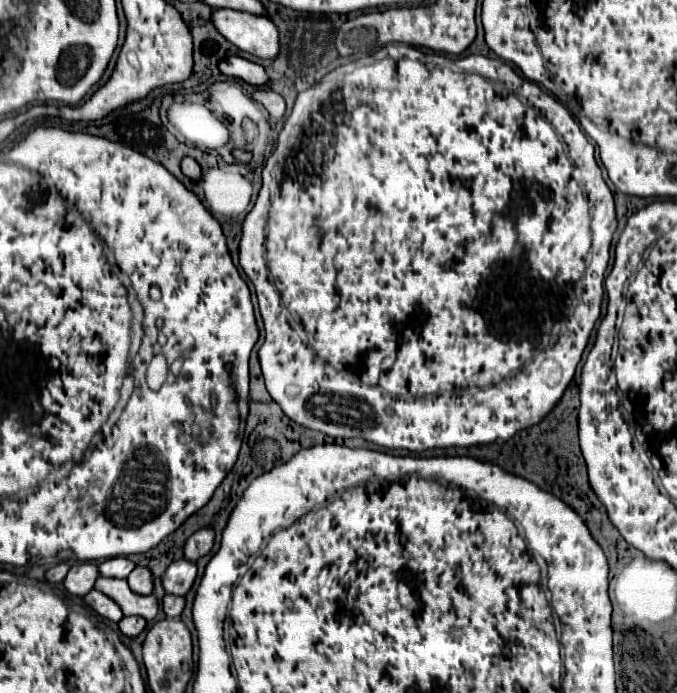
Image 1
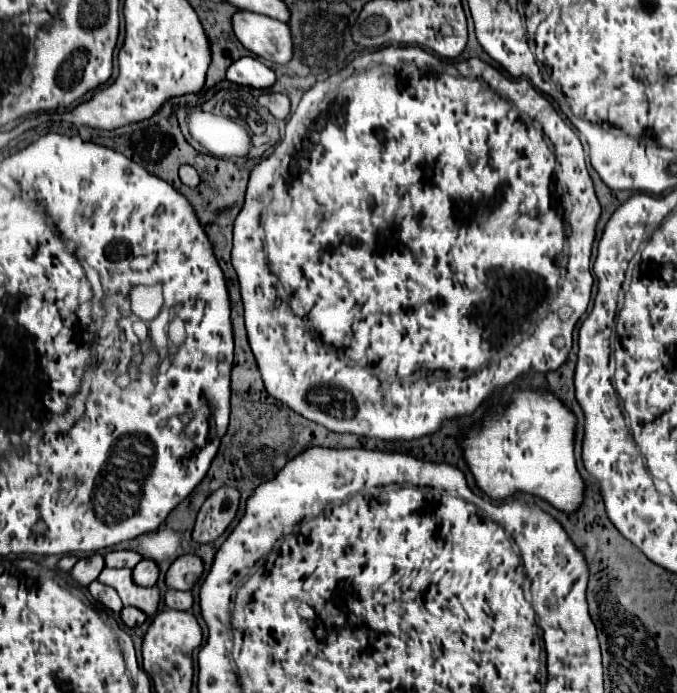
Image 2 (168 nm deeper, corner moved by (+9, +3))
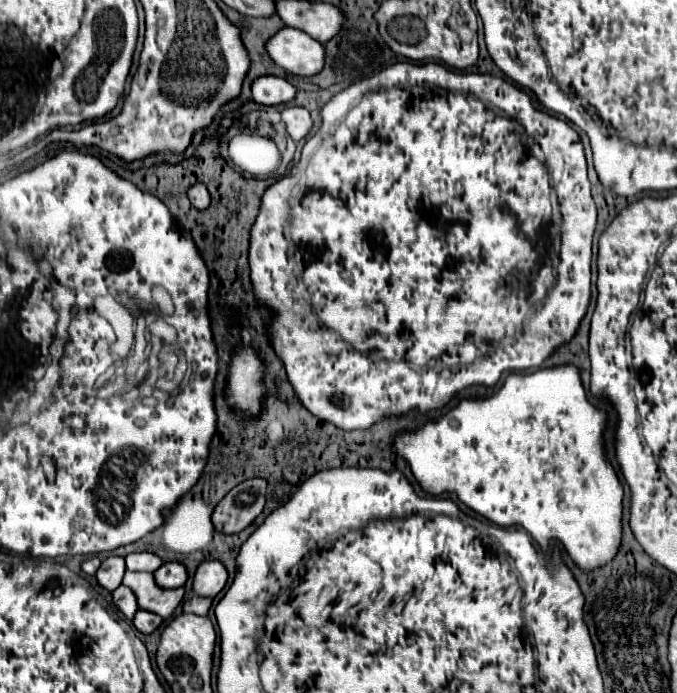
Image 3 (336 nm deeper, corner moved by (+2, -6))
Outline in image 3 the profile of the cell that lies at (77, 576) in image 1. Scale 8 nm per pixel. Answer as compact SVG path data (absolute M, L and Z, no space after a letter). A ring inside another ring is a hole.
M106 557L100 565L100 569L96 571L96 581L106 591L114 591L120 585L120 579L122 579L124 571L126 571L124 557Z

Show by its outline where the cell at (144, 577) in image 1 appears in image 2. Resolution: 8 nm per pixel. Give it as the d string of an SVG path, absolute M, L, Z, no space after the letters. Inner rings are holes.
M141 560L133 568L133 580L141 586L153 586L159 578L159 566L153 560Z

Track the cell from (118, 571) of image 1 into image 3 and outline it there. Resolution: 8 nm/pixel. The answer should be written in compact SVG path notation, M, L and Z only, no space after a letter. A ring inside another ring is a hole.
M132 553L126 557L128 571L156 571L164 561L154 553Z

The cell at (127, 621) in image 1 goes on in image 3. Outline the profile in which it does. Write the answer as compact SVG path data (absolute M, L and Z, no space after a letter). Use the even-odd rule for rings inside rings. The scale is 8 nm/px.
M136 611L132 623L134 623L134 627L136 627L140 633L150 635L150 633L154 633L154 631L160 627L162 619L160 619L158 615L150 613L150 611Z

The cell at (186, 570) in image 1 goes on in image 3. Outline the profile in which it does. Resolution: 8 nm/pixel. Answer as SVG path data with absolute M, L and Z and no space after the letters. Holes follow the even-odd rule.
M204 561L198 565L192 581L192 591L202 597L216 597L226 585L228 573L220 561Z

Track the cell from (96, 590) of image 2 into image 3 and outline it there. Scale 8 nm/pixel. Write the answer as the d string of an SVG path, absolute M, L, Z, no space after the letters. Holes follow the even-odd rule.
M120 585L118 589L112 591L112 601L114 601L114 605L116 605L124 615L126 615L126 619L132 621L134 611L138 611L138 605L136 605L136 601L134 601L132 591L130 591L128 587Z

